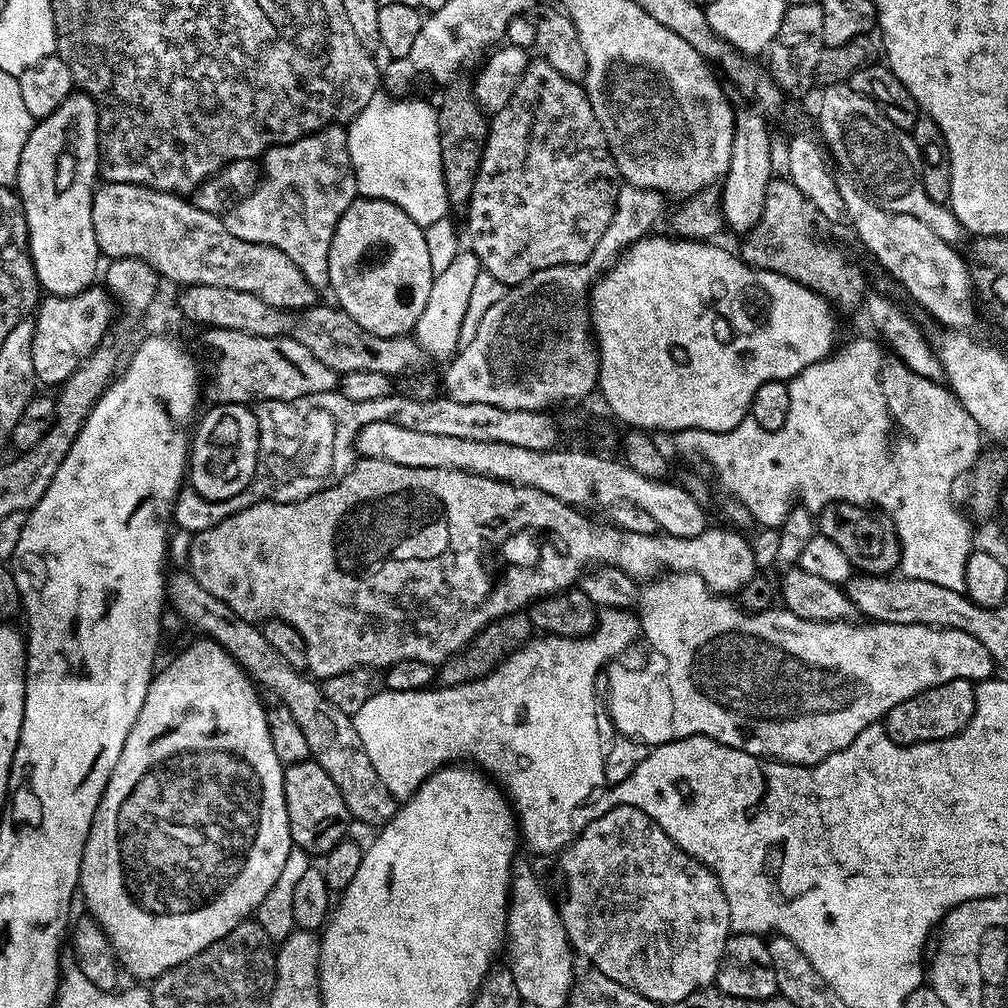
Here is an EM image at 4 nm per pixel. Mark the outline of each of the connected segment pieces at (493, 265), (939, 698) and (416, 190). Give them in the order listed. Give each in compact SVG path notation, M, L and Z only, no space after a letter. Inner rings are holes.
M539 58L529 59L526 70L520 75L520 81L510 102L506 102L506 106L491 117L488 126L484 153L480 155L480 168L476 172L476 181L472 187L470 202L466 209L468 240L472 243L469 244L470 251L480 260L483 271L494 274L494 278L498 278L498 282L502 282L506 286L521 283L536 271L546 270L547 267L584 263L590 258L595 246L598 245L598 240L602 238L602 234L605 234L607 226L614 218L617 189L618 173L612 151L608 148L602 126L598 126L598 122L594 118L594 110L590 106L588 95L585 94L583 87L577 81L558 74L558 70L554 70L554 66L550 66L550 62Z
M951 680L898 702L883 718L886 734L895 744L925 744L956 736L970 722L976 705L976 684L971 680Z
M377 94L347 125L350 162L356 175L356 191L361 197L370 200L385 200L398 206L421 228L429 228L434 222L449 215L450 205L440 153L440 118L435 107L424 100L393 98L388 94Z

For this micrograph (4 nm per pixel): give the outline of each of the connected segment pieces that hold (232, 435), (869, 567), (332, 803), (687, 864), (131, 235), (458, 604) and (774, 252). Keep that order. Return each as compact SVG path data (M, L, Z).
M212 404L209 409L205 416L203 413L199 417L198 427L191 433L186 476L190 481L191 491L198 493L202 498L225 500L234 494L245 494L248 491L248 483L256 472L258 422L255 411L246 404Z
M850 502L823 505L818 513L818 532L839 546L857 573L887 576L900 567L900 539L896 527L887 516L871 507Z
M309 758L300 763L289 764L284 769L283 794L286 798L286 808L288 821L290 822L290 832L293 845L302 849L310 856L323 856L337 844L345 839L347 835L350 817L348 807L342 802L342 794L338 791L338 786L330 779L330 774L322 766L318 766L315 760Z
M629 804L611 808L602 818L590 822L577 834L575 840L559 853L560 876L564 879L564 897L559 897L558 907L568 941L577 953L580 952L592 963L595 971L606 978L650 998L657 1006L671 1006L674 1002L682 1002L690 994L707 989L713 983L720 969L720 960L724 957L724 947L728 945L729 936L733 935L730 922L730 902L726 902L726 894L720 885L715 872L702 862L695 860L690 854L683 852L676 843L645 812Z
M104 182L92 193L92 221L94 238L101 253L112 260L144 260L161 277L173 280L179 286L201 284L202 286L230 287L257 295L262 301L275 308L303 310L317 303L318 292L312 287L298 266L282 254L265 244L246 242L234 238L224 228L224 221L217 213L198 210L195 203L188 204L181 195L155 192L140 184L113 184Z
M360 458L353 463L352 468L341 480L328 485L326 490L318 494L310 494L306 498L285 504L273 500L257 500L249 503L242 511L235 512L230 518L218 522L218 526L210 526L210 530L195 533L191 537L192 545L188 548L186 568L200 583L202 590L210 590L214 598L222 598L222 602L226 602L226 606L230 606L234 614L253 622L266 620L290 622L290 626L294 626L294 630L298 630L298 634L302 634L306 642L307 671L320 682L334 674L342 674L355 668L386 670L394 662L403 660L417 660L439 666L458 649L466 647L490 622L500 620L511 612L527 609L529 604L541 600L544 596L555 596L558 592L571 589L585 572L597 566L617 568L637 582L651 581L660 573L693 572L702 577L706 586L717 594L739 593L740 588L746 586L746 582L750 582L750 578L758 572L749 537L747 535L744 537L744 534L731 527L728 529L710 526L694 538L678 538L663 534L647 536L626 532L611 523L591 524L584 516L587 515L581 509L564 504L542 490L523 488L520 484L507 484L501 480L462 470L430 470Z
M787 178L773 179L766 190L766 202L764 203L764 216L758 220L758 226L750 230L744 237L744 245L738 248L740 259L745 260L753 268L770 270L806 286L812 292L816 292L823 300L827 300L833 309L841 313L852 312L860 303L863 305L864 291L868 288L868 280L858 265L852 264L852 260L836 244L816 236L816 228L812 225L813 213L810 211L808 199Z

